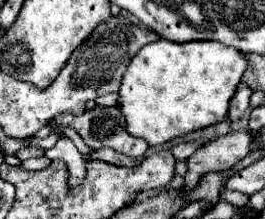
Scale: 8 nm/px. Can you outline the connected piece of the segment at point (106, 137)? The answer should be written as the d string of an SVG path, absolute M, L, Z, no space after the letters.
M95 107L93 111L85 111L83 115L57 115L49 121L53 133L59 133L63 127L75 129L87 147L93 151L101 147L111 147L117 153L125 153L131 157L141 157L147 151L147 143L143 139L131 137L125 131L125 119L119 107Z

